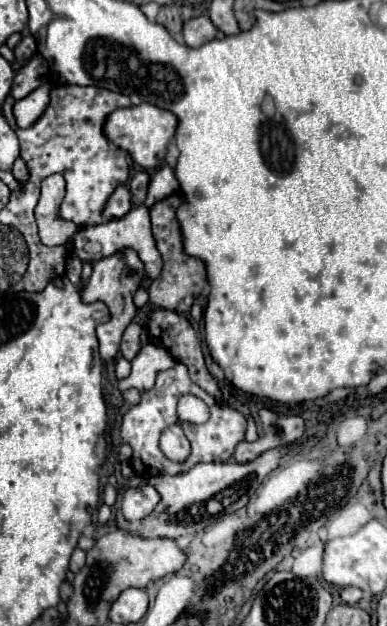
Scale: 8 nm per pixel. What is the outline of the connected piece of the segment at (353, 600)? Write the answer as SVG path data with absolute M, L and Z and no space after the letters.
M344 587L340 591L340 599L348 605L356 605L360 599L362 599L362 591L358 587Z

